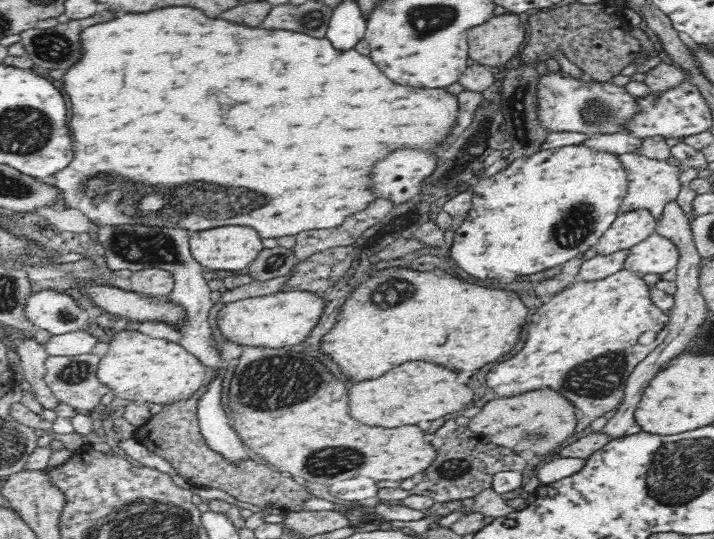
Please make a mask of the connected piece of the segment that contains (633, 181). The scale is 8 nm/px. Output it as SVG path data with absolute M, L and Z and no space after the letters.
M634 152L621 154L618 157L620 157L628 177L628 190L622 200L620 212L626 214L632 210L647 210L658 223L664 214L666 204L677 200L678 194L682 192L680 172L670 162L642 157Z

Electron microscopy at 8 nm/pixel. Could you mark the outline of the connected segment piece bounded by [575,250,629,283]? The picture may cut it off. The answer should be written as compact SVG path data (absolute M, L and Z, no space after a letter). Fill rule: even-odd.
M620 250L620 252L608 254L608 256L596 255L592 259L586 260L580 266L575 281L592 283L613 276L616 272L623 270L628 253L629 250Z

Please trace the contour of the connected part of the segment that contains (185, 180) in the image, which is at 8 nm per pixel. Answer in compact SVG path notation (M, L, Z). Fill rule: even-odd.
M168 6L162 10L150 10L144 14L124 14L110 22L93 24L90 30L82 30L80 60L70 66L62 78L64 92L70 100L70 122L68 130L72 136L74 158L70 164L54 174L54 188L60 190L62 202L70 208L77 207L91 223L100 226L159 225L164 228L182 228L193 231L208 230L218 226L248 226L254 228L262 238L280 238L297 235L304 229L334 228L350 214L366 208L374 200L368 192L368 172L372 164L400 146L438 148L458 114L458 99L440 90L418 90L390 82L378 66L360 56L358 52L340 54L332 44L322 38L310 38L288 30L260 30L242 28L226 20L212 20L200 10L188 6ZM328 68L340 68L328 74ZM196 104L218 104L218 110L194 110Z

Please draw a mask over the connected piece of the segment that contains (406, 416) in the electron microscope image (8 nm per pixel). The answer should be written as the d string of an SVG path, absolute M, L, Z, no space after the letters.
M406 362L376 380L354 384L348 392L350 416L366 426L380 428L410 426L422 420L430 422L462 410L473 400L472 390L466 384L458 384L454 372L428 362Z

